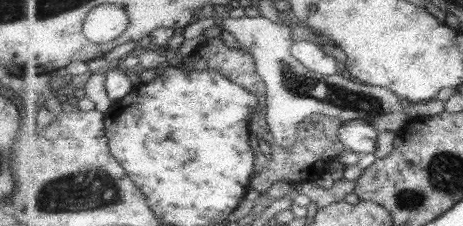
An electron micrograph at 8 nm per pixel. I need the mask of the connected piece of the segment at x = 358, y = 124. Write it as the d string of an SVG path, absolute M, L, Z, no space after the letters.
M348 120L342 127L341 134L347 148L361 156L378 150L378 136L381 131L368 120Z

